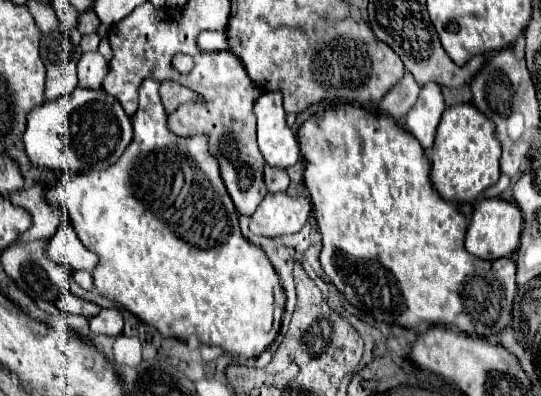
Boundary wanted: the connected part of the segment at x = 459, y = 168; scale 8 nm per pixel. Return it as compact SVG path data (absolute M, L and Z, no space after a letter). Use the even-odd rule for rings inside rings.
M471 103L447 107L431 149L431 183L447 201L475 201L499 179L499 155L501 143L495 139L493 121L489 117Z

